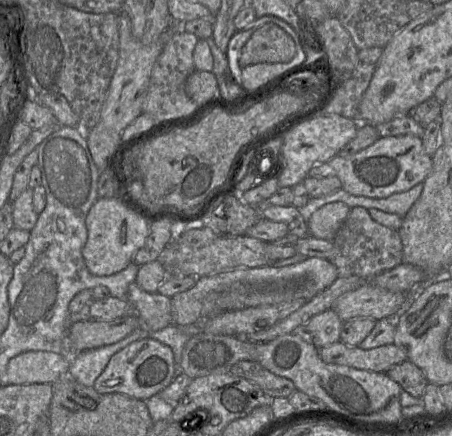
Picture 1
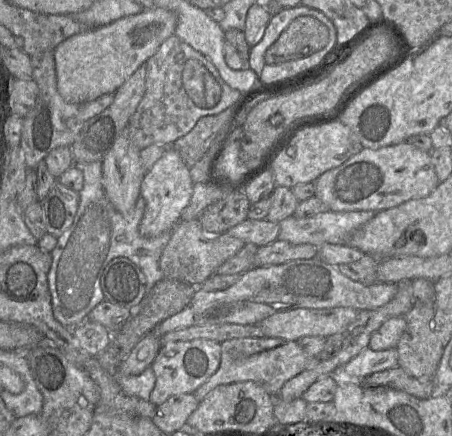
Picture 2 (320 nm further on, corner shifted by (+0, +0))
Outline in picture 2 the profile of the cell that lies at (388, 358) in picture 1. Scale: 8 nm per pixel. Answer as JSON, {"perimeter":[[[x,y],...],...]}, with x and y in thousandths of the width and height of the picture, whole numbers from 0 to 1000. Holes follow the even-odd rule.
{"perimeter":[[[520,775],[489,791],[487,835],[480,851],[427,906],[442,922],[485,883],[558,874],[613,911],[626,883],[644,867],[701,837],[701,819],[677,814],[655,782],[613,775]]]}

